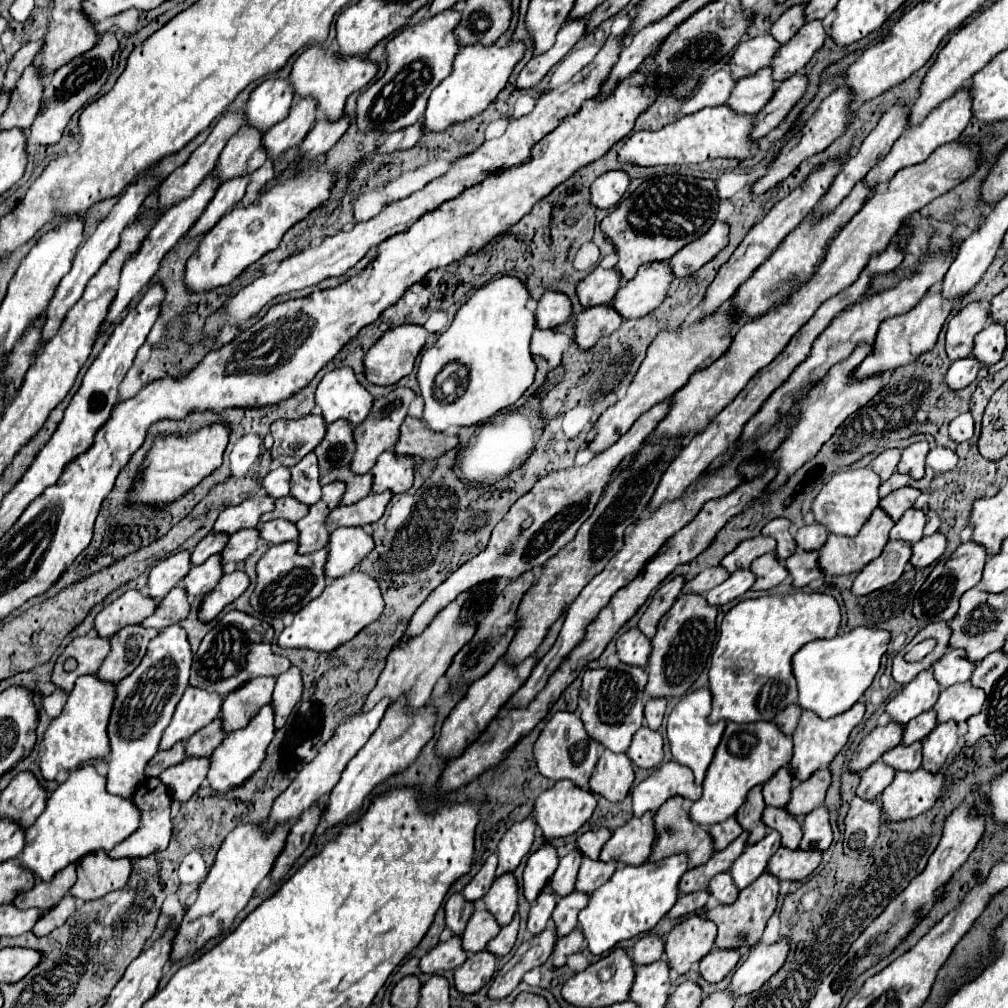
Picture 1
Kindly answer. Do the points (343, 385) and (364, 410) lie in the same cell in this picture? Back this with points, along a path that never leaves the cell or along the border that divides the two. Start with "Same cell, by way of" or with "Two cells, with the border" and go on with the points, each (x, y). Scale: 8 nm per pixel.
Same cell, by way of (346, 395), (363, 408)

